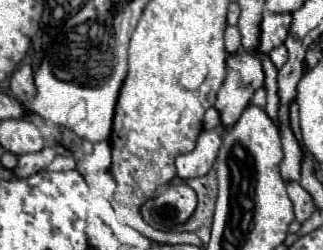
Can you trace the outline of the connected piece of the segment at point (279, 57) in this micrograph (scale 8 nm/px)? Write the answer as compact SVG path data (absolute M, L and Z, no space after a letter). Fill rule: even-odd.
M281 45L281 47L275 47L271 53L269 53L269 57L271 57L271 61L275 63L275 67L277 69L281 69L283 65L285 65L285 61L287 61L287 47L285 45Z

